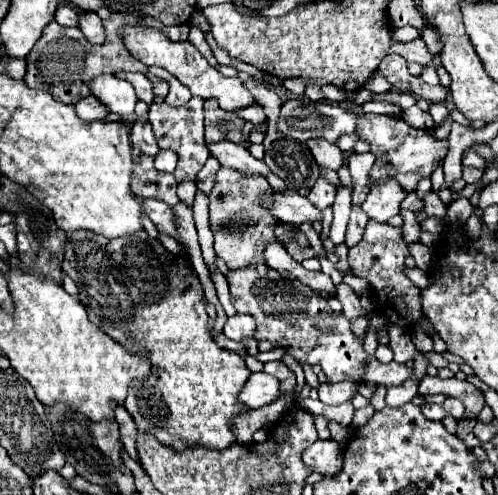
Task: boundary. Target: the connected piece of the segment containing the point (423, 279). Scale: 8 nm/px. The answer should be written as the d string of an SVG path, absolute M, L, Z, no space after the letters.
M408 268L408 270L406 270L406 274L408 274L408 278L412 278L412 282L414 282L420 290L428 288L430 278L428 278L428 274L426 274L426 272L422 272L422 270L418 270L418 268Z

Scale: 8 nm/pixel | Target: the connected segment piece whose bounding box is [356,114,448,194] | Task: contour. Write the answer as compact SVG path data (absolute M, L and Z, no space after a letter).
M364 114L356 128L356 134L370 144L370 152L376 156L376 164L372 168L372 180L380 178L396 178L406 194L416 190L418 180L430 178L432 172L442 166L448 154L448 140L434 138L428 130L412 128L402 118L384 116L384 114Z

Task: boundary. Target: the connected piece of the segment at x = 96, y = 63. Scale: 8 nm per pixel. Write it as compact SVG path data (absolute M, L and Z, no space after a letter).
M114 14L103 20L107 27L107 40L102 46L92 46L84 34L78 28L64 28L58 22L50 22L44 28L42 38L36 42L36 48L32 48L32 54L28 54L28 74L24 82L30 88L40 88L48 94L52 94L56 100L64 104L74 104L76 100L90 94L90 80L100 74L118 74L118 72L142 72L148 74L148 66L138 62L124 46L122 36L118 34L124 26L136 26L140 24L137 16L132 14Z

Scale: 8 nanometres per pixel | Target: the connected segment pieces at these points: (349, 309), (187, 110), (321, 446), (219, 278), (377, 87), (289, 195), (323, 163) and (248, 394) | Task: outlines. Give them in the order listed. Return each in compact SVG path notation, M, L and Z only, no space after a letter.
M338 284L336 286L336 298L342 302L342 308L344 308L344 316L346 318L356 318L362 314L362 308L360 308L360 302L358 302L358 296L356 292L348 286L348 284Z
M194 96L194 98L190 98L188 104L178 106L178 108L168 106L166 102L164 104L152 104L148 122L150 122L152 130L154 130L158 146L170 146L178 154L178 166L174 170L176 180L178 182L182 182L186 178L196 180L198 170L204 166L206 158L210 156L208 148L206 148L206 140L204 140L204 108L202 108L202 100Z
M318 440L302 454L304 464L322 476L336 476L342 470L342 450L334 440Z
M207 265L207 268L210 272L210 278L212 278L212 282L216 290L216 295L226 315L228 317L236 315L237 311L230 300L229 285L227 279L217 267L210 268L210 266Z
M374 74L374 76L364 84L364 88L370 90L370 92L388 92L388 90L392 90L392 86L388 84L388 80L384 80L380 74Z
M286 190L286 194L276 194L276 200L270 204L270 212L282 220L290 222L294 226L302 226L304 222L316 222L322 220L322 210L312 206L312 202L306 196L300 196L292 190Z
M310 140L306 144L310 146L310 152L316 158L316 162L318 162L320 168L334 170L334 172L342 168L344 156L342 156L342 152L340 152L338 146L328 144L328 142L322 142L322 140Z
M254 372L248 378L248 384L240 392L240 402L244 402L248 408L262 408L270 402L274 402L280 396L280 382L278 378L264 374L264 372Z

